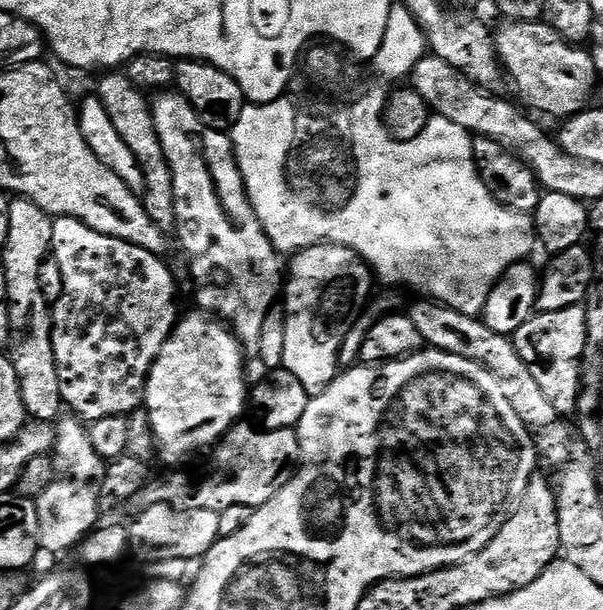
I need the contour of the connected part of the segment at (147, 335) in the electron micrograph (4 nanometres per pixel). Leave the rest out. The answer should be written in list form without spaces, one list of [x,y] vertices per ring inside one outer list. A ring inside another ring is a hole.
[[[59,217],[53,225],[53,241],[51,242],[50,254],[60,266],[64,275],[64,292],[51,309],[51,336],[53,337],[53,357],[57,357],[57,377],[61,381],[61,397],[64,404],[69,408],[72,416],[86,421],[88,424],[101,421],[105,417],[128,417],[133,412],[144,406],[143,394],[147,392],[147,378],[165,345],[165,341],[175,328],[177,314],[175,315],[175,279],[171,271],[162,262],[160,256],[149,253],[129,241],[121,241],[117,237],[109,237],[105,233],[97,233],[97,229],[89,229],[76,219]]]

